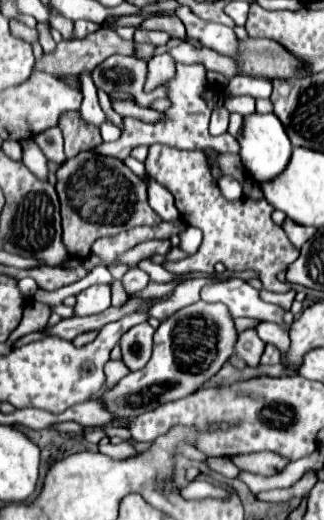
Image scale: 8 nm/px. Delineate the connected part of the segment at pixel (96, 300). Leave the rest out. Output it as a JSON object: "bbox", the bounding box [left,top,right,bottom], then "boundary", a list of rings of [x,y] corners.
{"bbox":[73,284,111,316],"boundary":[[[109,284],[91,286],[77,294],[77,302],[73,306],[75,316],[89,316],[99,314],[111,306],[111,288]]]}

